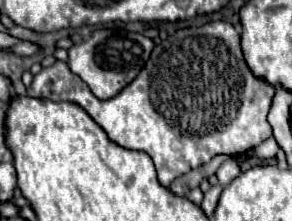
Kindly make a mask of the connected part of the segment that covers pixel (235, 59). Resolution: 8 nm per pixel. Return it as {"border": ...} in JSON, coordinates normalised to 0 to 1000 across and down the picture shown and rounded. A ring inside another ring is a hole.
{"border":[[[743,90],[668,127],[668,145],[654,127],[606,136],[592,163],[538,199],[476,344],[380,452],[332,452],[298,380],[271,344],[257,344],[223,281],[188,281],[182,299],[147,308],[113,353],[106,407],[92,407],[92,425],[120,443],[236,452],[271,471],[360,588],[373,633],[435,679],[476,679],[510,697],[545,787],[545,833],[579,851],[599,805],[716,733],[743,697],[839,697],[846,679],[887,661],[901,633],[928,624],[914,507],[928,489],[928,434],[942,425],[942,398],[860,335],[825,244],[812,136],[784,100]],[[640,615],[682,615],[688,633],[668,661],[634,652]]]}

